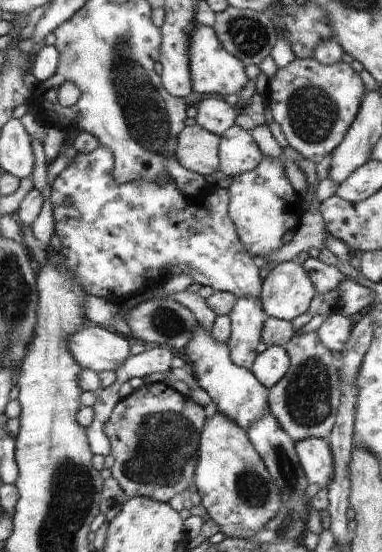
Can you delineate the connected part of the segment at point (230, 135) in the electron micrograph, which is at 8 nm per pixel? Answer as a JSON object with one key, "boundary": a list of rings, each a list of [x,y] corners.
{"boundary":[[[231,126],[219,138],[219,169],[225,175],[237,177],[250,172],[263,160],[251,134],[239,126]]]}

